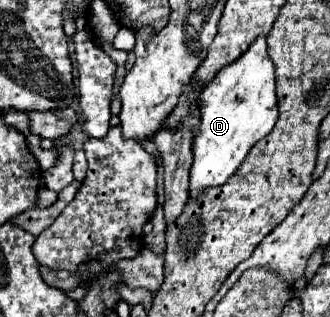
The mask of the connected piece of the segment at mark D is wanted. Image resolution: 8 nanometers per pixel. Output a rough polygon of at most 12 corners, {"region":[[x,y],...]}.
{"region":[[259,36],[197,100],[189,198],[223,186],[277,122]]}

